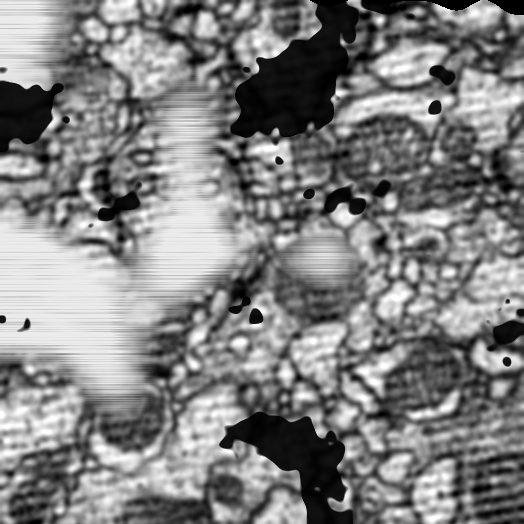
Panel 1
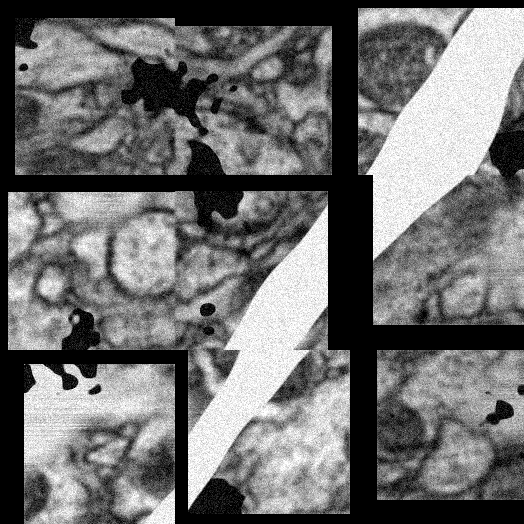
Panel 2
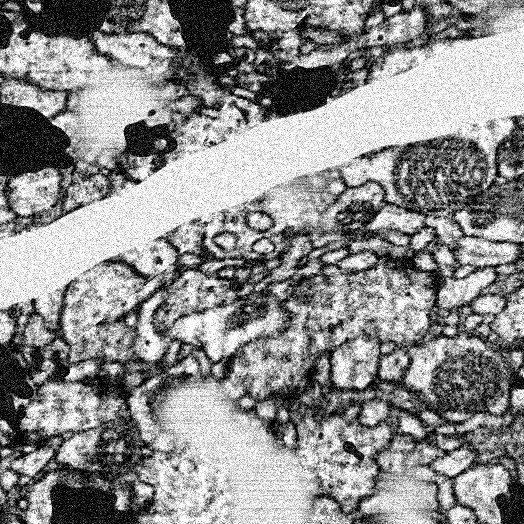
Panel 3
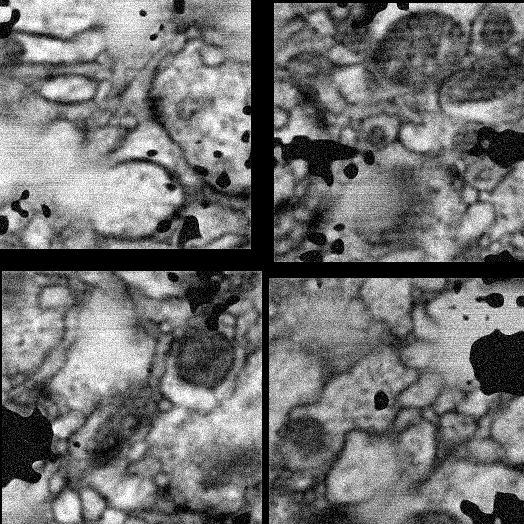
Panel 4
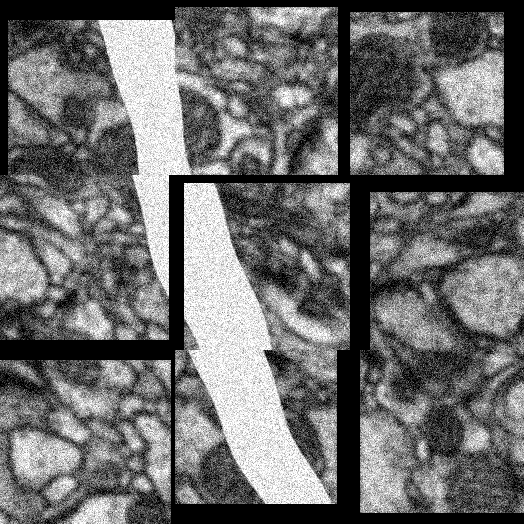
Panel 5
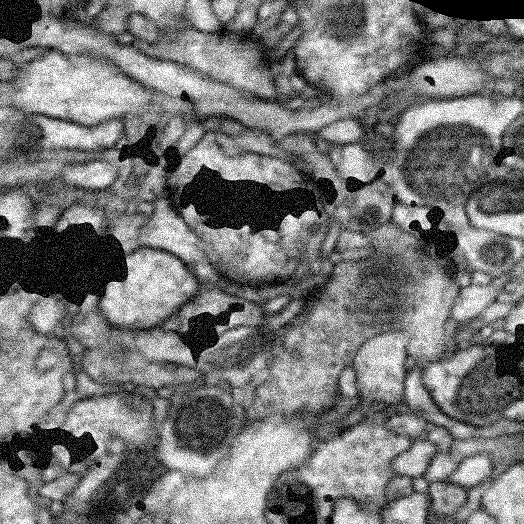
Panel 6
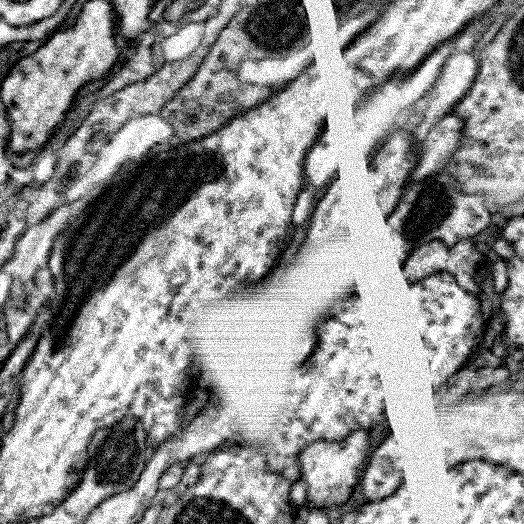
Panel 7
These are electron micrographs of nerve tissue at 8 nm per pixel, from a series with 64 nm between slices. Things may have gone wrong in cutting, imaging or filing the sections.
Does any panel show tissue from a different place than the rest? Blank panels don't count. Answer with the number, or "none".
7

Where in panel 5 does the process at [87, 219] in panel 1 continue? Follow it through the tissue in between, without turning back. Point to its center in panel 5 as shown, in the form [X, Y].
[421, 252]

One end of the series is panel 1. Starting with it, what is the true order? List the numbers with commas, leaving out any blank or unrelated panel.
1, 4, 6, 2, 3, 5

